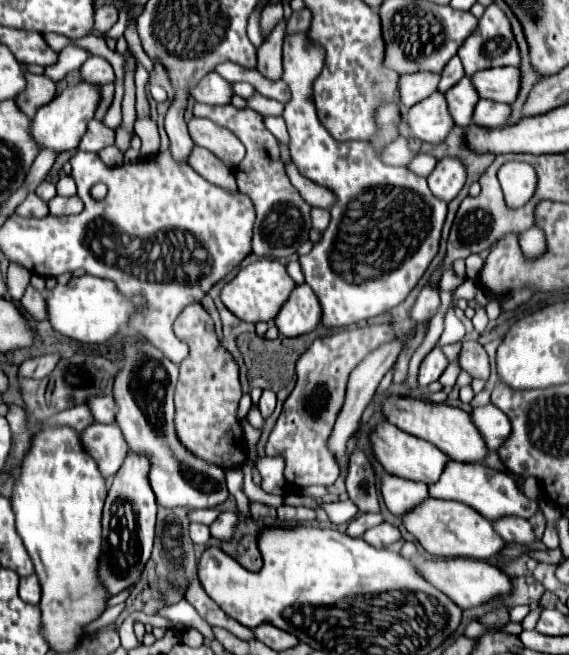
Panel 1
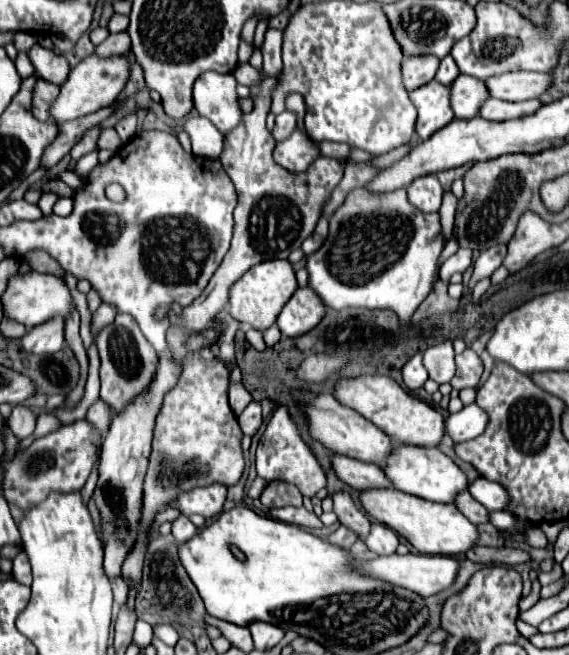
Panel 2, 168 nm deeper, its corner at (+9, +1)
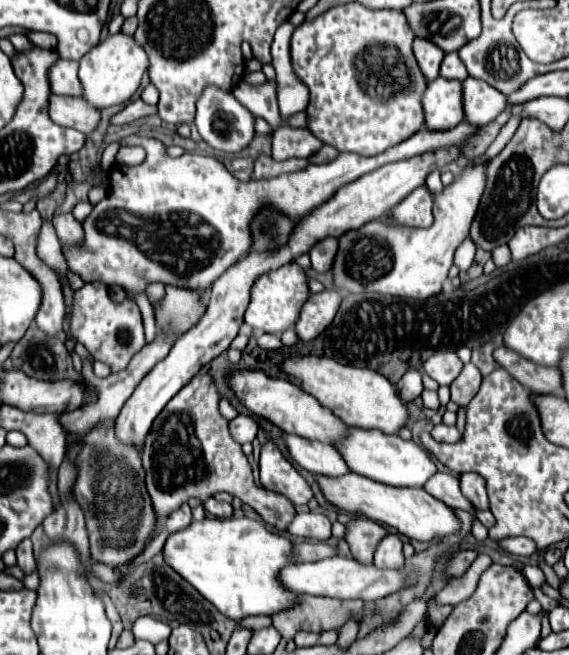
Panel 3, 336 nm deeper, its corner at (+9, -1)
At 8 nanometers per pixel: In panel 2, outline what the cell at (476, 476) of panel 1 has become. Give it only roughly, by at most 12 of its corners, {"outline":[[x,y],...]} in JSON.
{"outline":[[395,448],[381,470],[397,490],[453,502],[469,486],[439,448]]}

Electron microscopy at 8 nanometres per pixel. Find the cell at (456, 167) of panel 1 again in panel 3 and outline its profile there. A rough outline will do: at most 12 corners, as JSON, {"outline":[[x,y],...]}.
{"outline":[[413,190],[391,216],[405,226],[433,222],[433,194]]}

